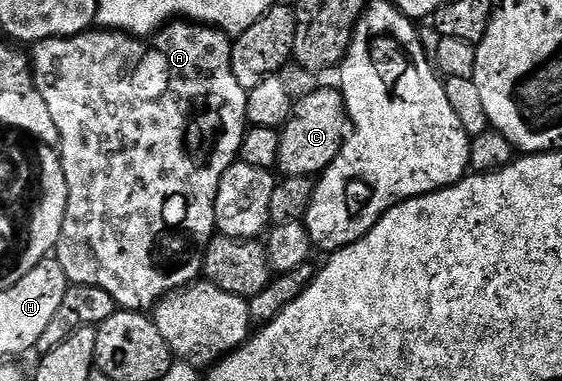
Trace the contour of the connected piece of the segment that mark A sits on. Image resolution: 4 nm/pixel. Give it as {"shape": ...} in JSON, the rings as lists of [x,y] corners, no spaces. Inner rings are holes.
{"shape":[[[186,19],[176,20],[174,23],[168,23],[154,34],[155,49],[146,49],[144,42],[134,35],[128,35],[118,31],[88,31],[78,33],[76,37],[50,37],[44,41],[34,42],[33,48],[30,50],[29,60],[31,62],[31,71],[35,75],[35,86],[41,91],[41,99],[45,99],[45,107],[49,107],[49,115],[53,115],[53,121],[57,123],[57,131],[59,132],[58,151],[61,163],[65,167],[65,183],[69,183],[69,207],[65,211],[65,227],[61,227],[61,239],[57,246],[57,259],[61,263],[61,267],[65,271],[68,282],[71,285],[92,285],[93,287],[101,287],[105,291],[109,291],[109,295],[113,295],[116,306],[123,311],[151,311],[155,306],[163,300],[164,297],[178,293],[181,289],[186,289],[200,280],[203,272],[203,257],[207,253],[207,244],[211,238],[216,236],[217,226],[215,224],[215,200],[217,199],[217,191],[221,179],[225,175],[225,171],[230,165],[236,164],[239,148],[243,142],[243,136],[247,134],[249,122],[247,120],[247,94],[248,90],[241,87],[241,83],[237,83],[237,75],[233,75],[233,67],[231,66],[231,47],[232,38],[224,33],[221,29],[212,29],[210,25],[202,23],[192,23]]]}

